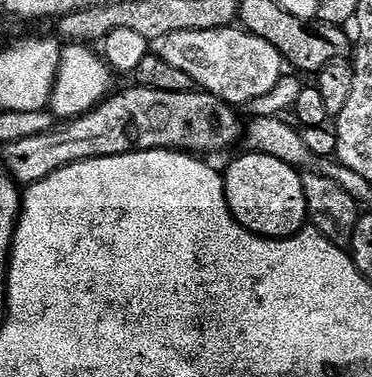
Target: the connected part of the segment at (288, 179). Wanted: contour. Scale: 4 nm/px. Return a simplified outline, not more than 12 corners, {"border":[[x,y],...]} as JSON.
{"border":[[243,152],[222,180],[231,215],[260,238],[308,225],[303,174]]}

